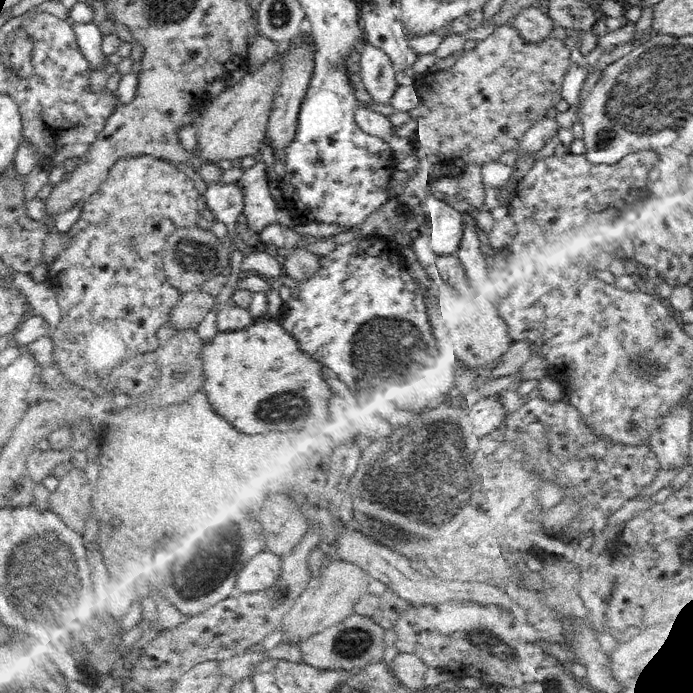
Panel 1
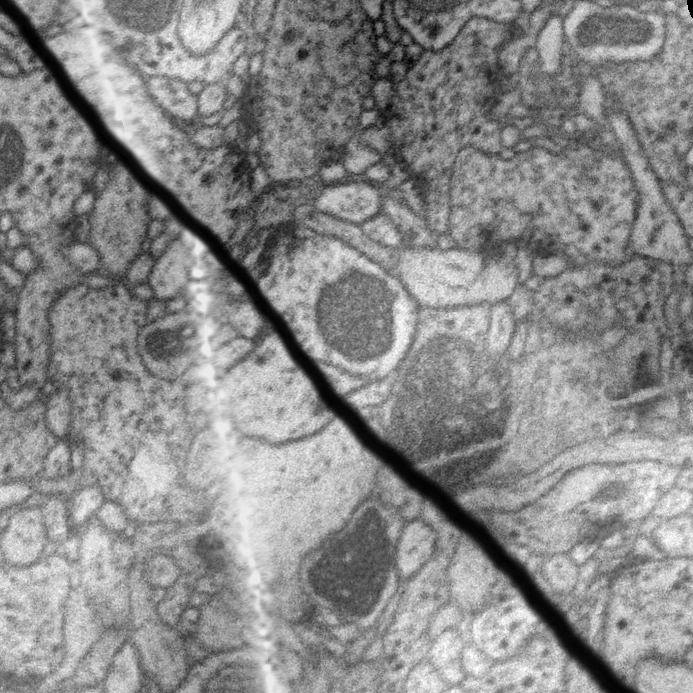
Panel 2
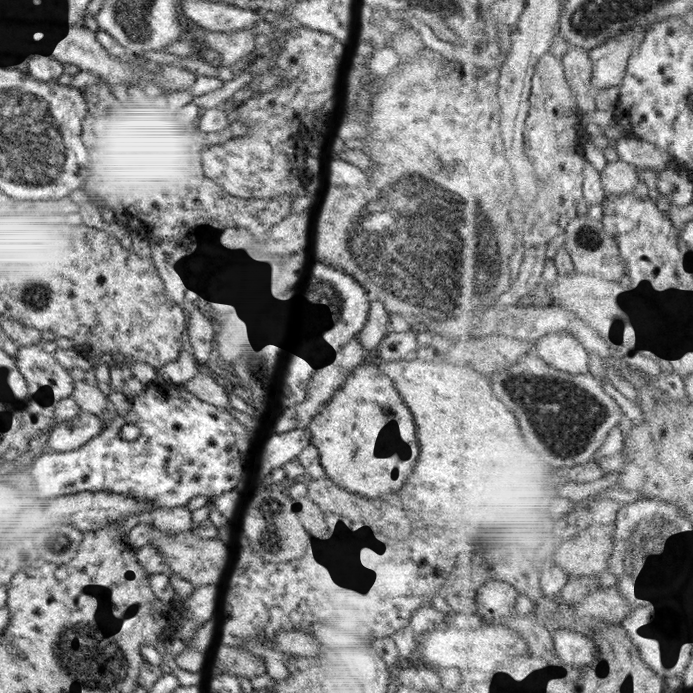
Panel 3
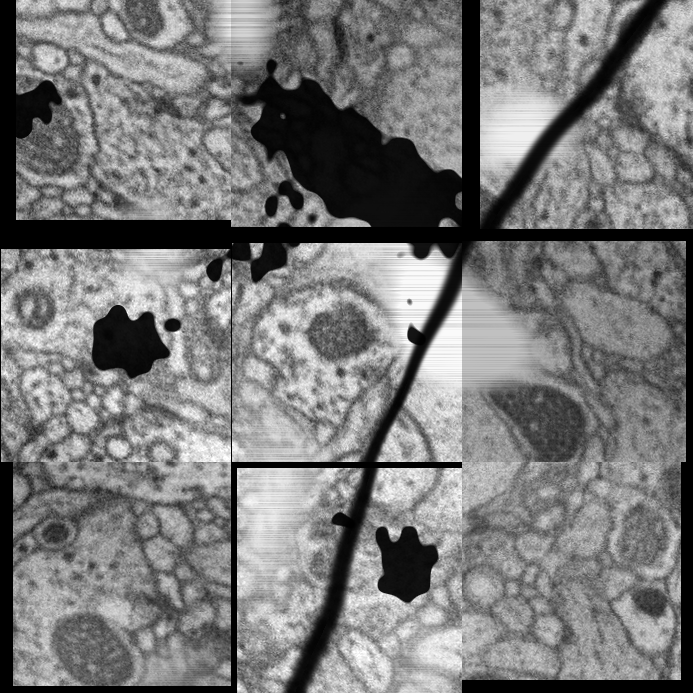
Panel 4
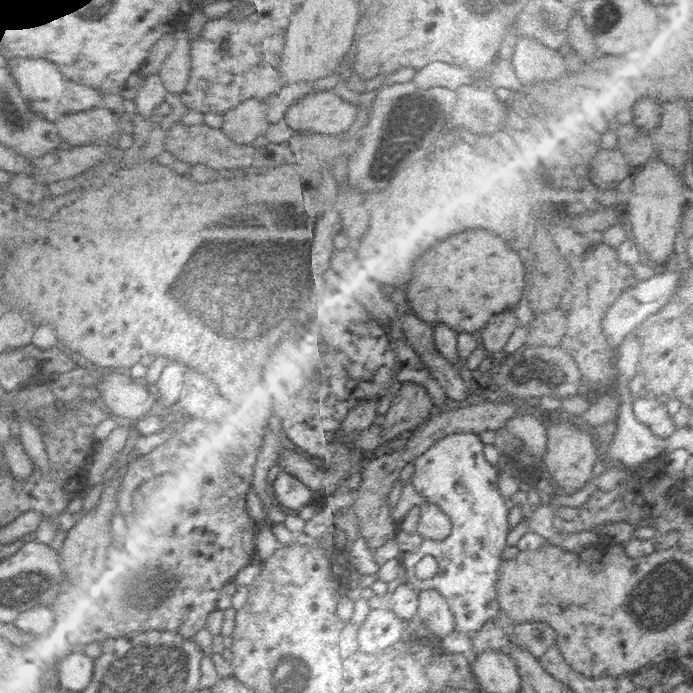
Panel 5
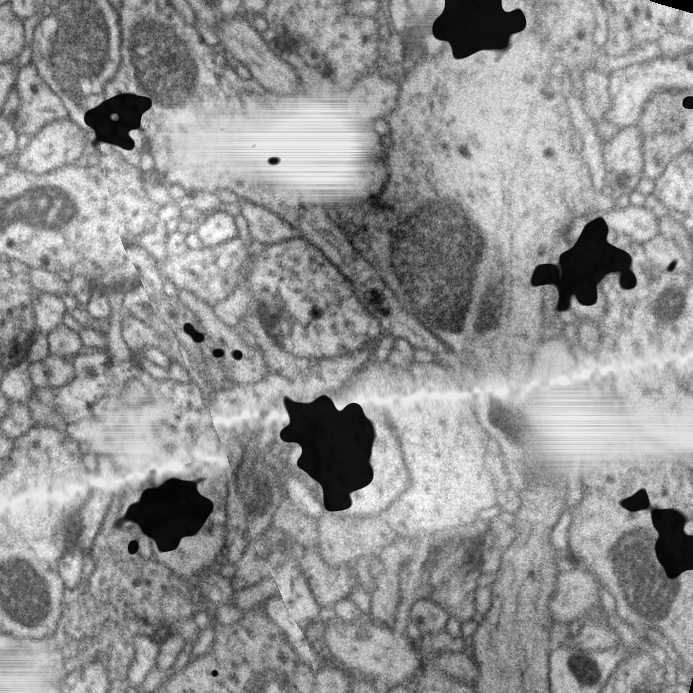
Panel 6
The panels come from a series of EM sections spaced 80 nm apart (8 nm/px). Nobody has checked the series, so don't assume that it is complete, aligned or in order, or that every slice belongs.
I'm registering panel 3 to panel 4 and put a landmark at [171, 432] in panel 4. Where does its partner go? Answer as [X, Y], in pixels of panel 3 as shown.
[177, 412]

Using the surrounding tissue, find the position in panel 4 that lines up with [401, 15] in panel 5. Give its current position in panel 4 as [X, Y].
[652, 414]

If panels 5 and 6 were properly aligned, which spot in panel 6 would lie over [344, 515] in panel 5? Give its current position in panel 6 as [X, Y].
[152, 271]

